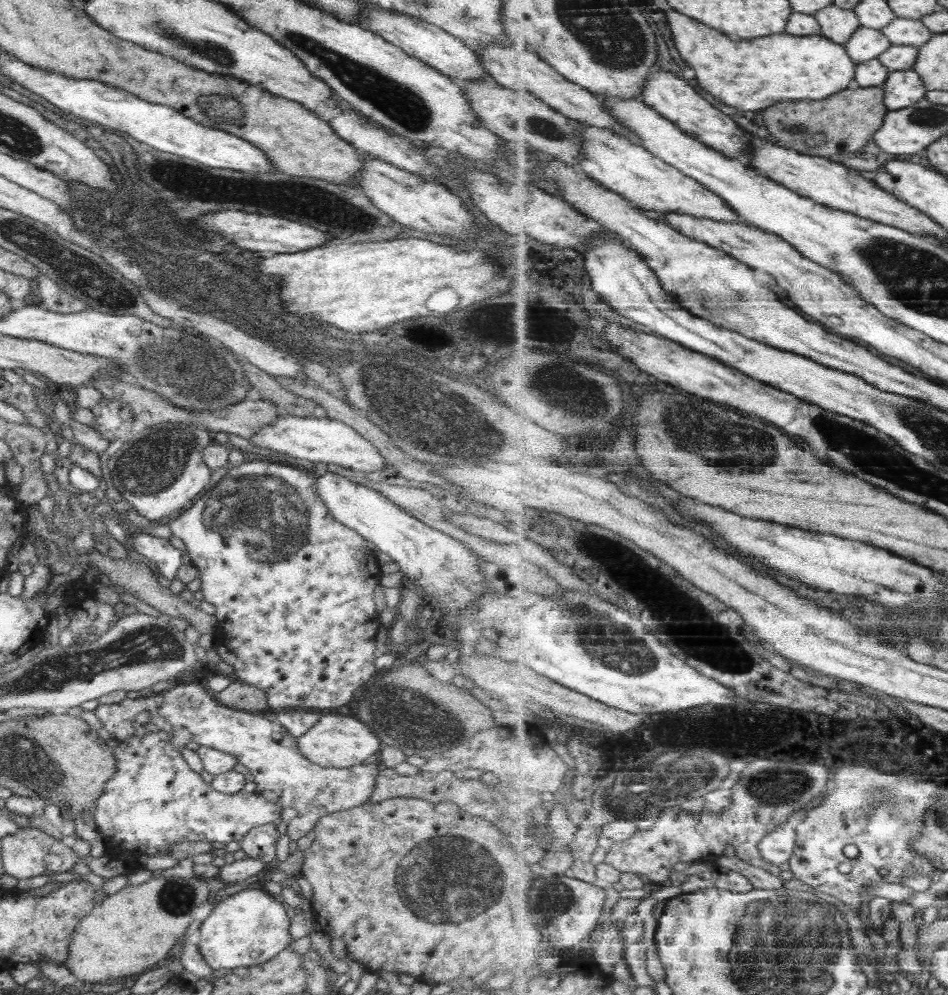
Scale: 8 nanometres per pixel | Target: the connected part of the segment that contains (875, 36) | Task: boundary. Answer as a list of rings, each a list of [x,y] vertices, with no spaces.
[[[862,26],[852,36],[852,40],[846,44],[850,56],[857,63],[879,59],[892,46],[894,46],[894,43],[884,34],[882,29],[874,29],[866,26]]]

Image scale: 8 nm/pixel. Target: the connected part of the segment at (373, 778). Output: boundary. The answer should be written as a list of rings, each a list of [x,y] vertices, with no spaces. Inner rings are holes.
[[[200,682],[176,683],[172,689],[152,693],[146,697],[135,695],[134,698],[130,698],[128,695],[118,704],[102,704],[93,710],[100,722],[102,722],[102,726],[120,741],[128,739],[134,733],[136,715],[144,711],[150,714],[158,712],[160,716],[166,717],[170,723],[170,732],[176,734],[176,736],[178,736],[178,732],[184,734],[185,747],[188,742],[197,742],[200,746],[227,752],[227,754],[238,758],[239,764],[244,765],[254,775],[257,795],[269,800],[269,802],[275,802],[284,809],[293,808],[298,813],[298,816],[289,822],[288,832],[286,832],[292,841],[298,841],[306,836],[308,832],[314,829],[320,818],[370,801],[382,769],[379,763],[361,763],[357,768],[347,767],[344,769],[341,767],[319,766],[307,760],[298,751],[296,737],[276,721],[266,719],[263,714],[252,714],[248,711],[222,705],[211,691],[200,685]]]

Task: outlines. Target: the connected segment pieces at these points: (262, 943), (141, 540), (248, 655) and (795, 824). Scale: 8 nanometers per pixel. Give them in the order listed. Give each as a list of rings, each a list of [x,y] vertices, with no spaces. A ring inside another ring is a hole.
[[[266,891],[238,892],[220,901],[201,924],[198,948],[206,964],[214,970],[238,969],[268,962],[294,941],[290,935],[290,918],[286,905]]]
[[[129,532],[128,542],[129,548],[156,562],[156,567],[164,577],[172,581],[177,576],[182,566],[182,553],[171,541],[146,533]]]
[[[244,462],[232,467],[212,489],[197,500],[177,518],[166,520],[175,538],[179,538],[187,548],[192,565],[198,570],[200,592],[206,602],[216,607],[214,617],[218,619],[213,648],[224,662],[232,665],[234,680],[258,687],[266,693],[269,708],[288,710],[313,710],[336,708],[346,704],[354,692],[370,679],[379,675],[374,667],[377,632],[381,626],[376,604],[372,599],[374,588],[383,576],[376,551],[370,543],[350,527],[335,519],[322,498],[316,494],[316,478],[308,476],[304,470],[278,464],[278,462]]]
[[[797,814],[792,817],[789,824],[777,829],[772,835],[761,843],[762,857],[780,865],[790,862],[797,846],[797,829],[805,822],[806,815]]]

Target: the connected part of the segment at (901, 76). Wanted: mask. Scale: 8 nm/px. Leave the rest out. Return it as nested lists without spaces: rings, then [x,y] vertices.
[[[912,70],[893,71],[884,85],[886,104],[891,111],[902,110],[918,104],[928,96],[929,88],[922,75]]]

